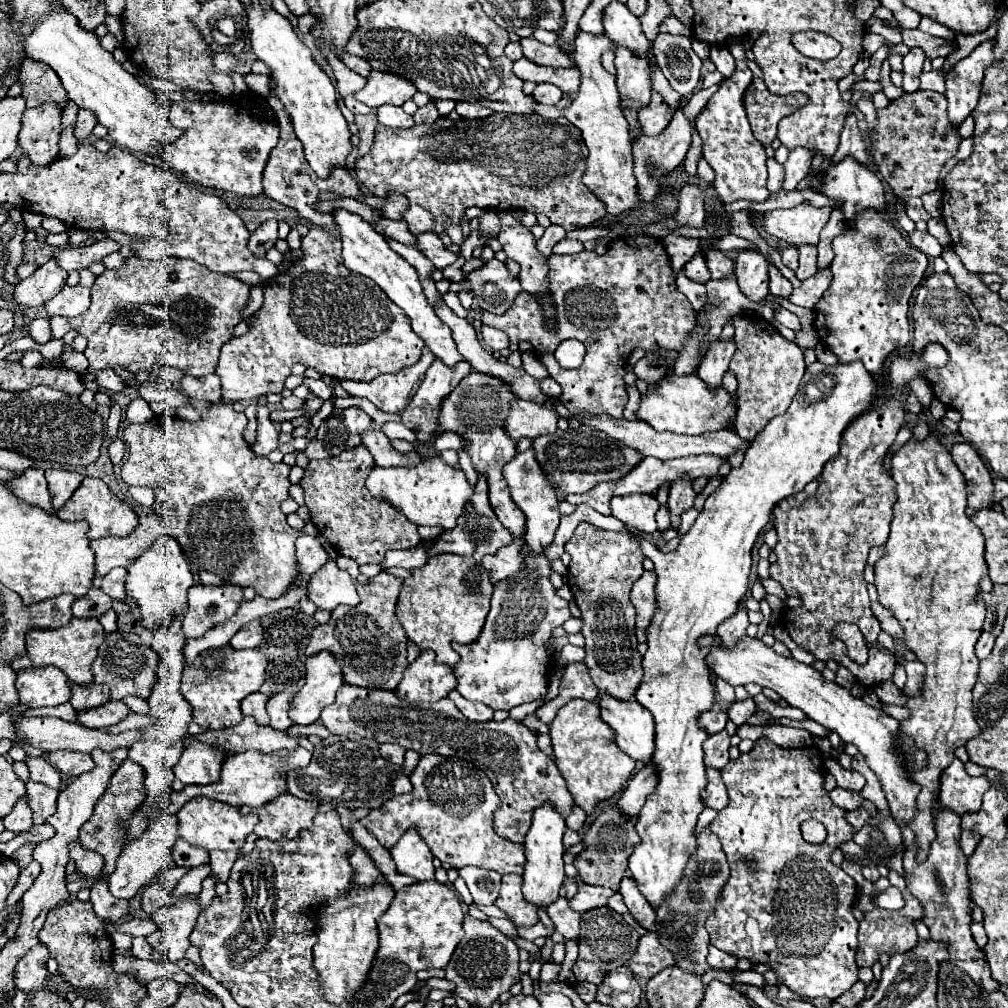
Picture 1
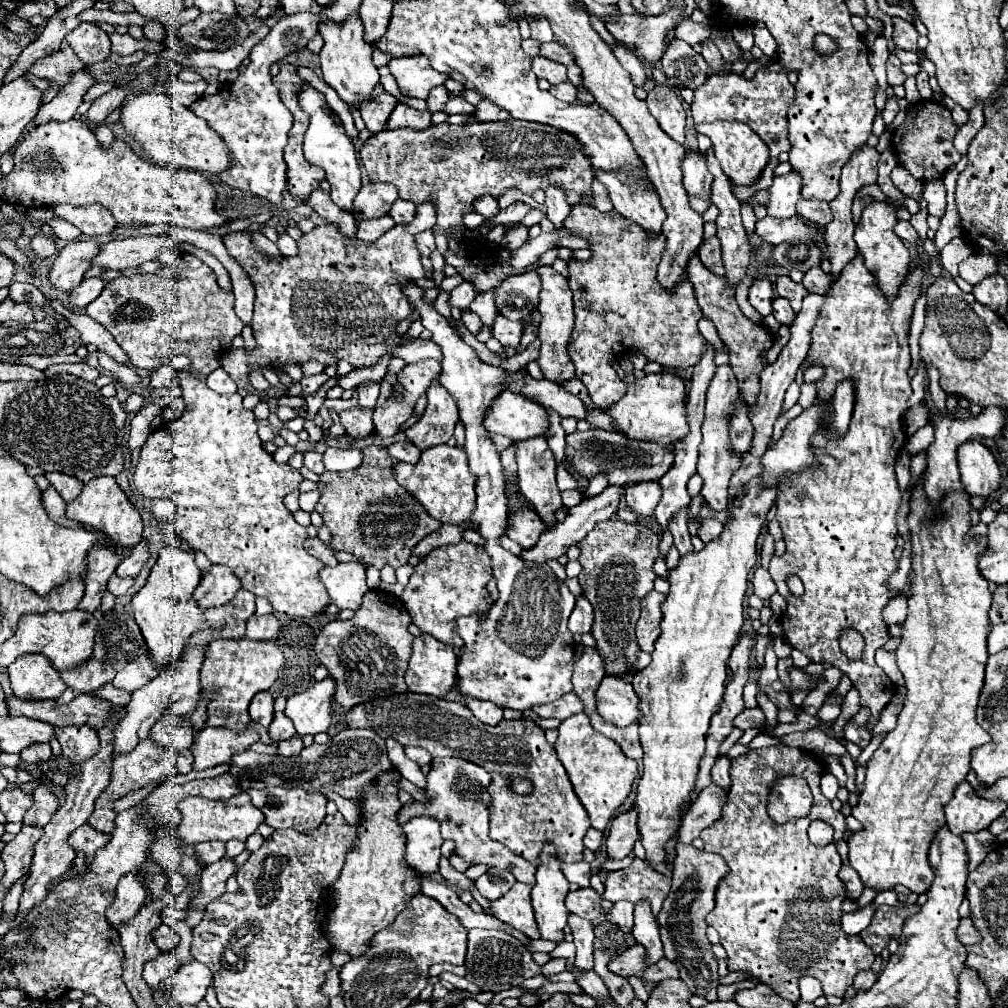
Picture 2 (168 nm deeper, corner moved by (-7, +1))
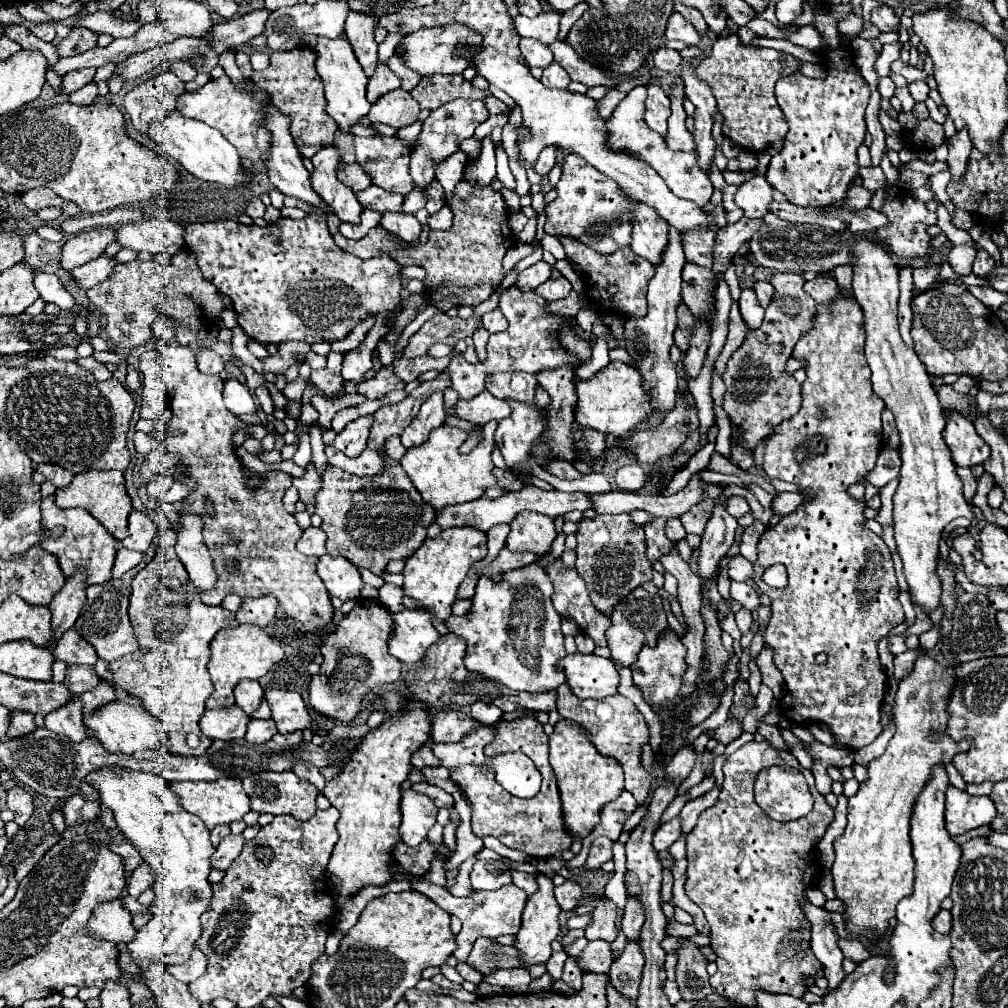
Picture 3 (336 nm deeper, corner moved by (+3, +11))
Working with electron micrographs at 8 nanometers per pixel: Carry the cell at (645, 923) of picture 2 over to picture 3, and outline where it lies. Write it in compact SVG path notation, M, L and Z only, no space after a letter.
M639 940L637 942L627 942L621 958L617 958L611 964L611 984L627 998L637 998L639 994L639 982L641 982L641 972L643 972L643 950L639 950Z

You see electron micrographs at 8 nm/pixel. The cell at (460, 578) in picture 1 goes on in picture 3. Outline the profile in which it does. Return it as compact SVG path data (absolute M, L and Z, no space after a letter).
M463 526L463 528L447 528L441 530L439 536L427 538L411 558L405 560L403 570L403 592L405 596L417 600L425 610L429 610L435 618L447 620L451 616L451 606L457 600L457 588L463 582L469 566L475 560L485 558L487 554L487 538L485 532Z

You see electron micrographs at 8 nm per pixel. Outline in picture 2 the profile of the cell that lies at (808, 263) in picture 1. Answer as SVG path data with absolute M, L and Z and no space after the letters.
M817 266L813 270L809 270L803 278L803 286L811 292L811 294L825 294L831 288L833 280L829 280L829 276L825 276L825 272Z

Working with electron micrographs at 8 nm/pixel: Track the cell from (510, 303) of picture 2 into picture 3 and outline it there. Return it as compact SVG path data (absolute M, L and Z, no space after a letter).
M537 262L537 264L525 268L525 270L519 274L515 286L517 286L519 290L523 290L523 292L529 292L529 290L537 288L539 284L543 284L545 280L549 280L549 278L551 278L551 266L549 266L547 262Z

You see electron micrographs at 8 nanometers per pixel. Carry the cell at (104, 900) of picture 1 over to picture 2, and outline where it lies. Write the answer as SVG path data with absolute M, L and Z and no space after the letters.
M83 824L81 828L77 828L71 836L69 836L69 844L75 850L83 850L85 852L85 862L89 862L93 858L93 852L97 848L103 848L109 842L109 834L97 832L91 824Z

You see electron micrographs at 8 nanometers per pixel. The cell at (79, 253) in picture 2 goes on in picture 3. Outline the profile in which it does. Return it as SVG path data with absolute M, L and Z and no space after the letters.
M93 228L71 236L61 248L61 268L73 270L99 258L113 240L115 232L109 228Z

